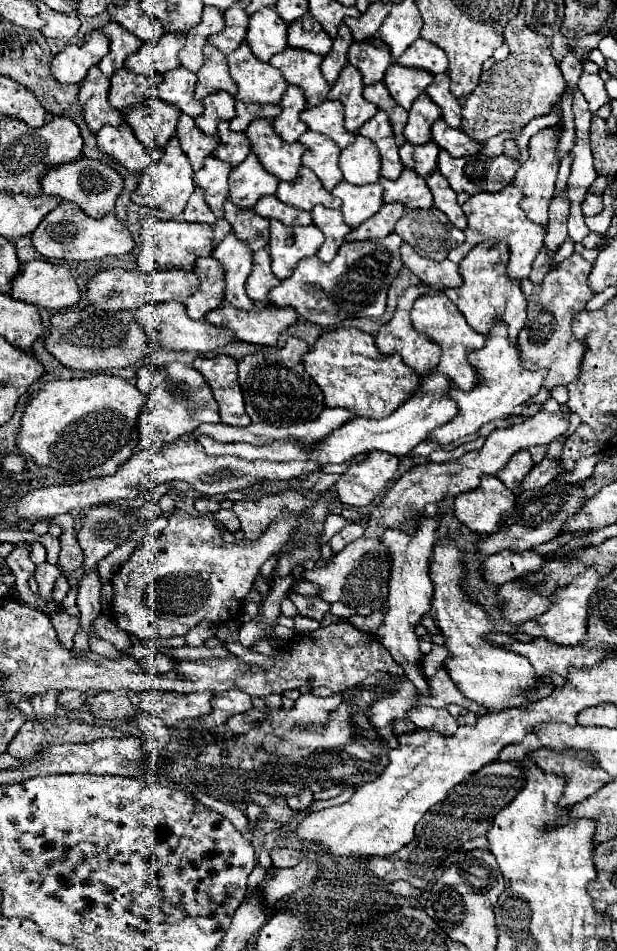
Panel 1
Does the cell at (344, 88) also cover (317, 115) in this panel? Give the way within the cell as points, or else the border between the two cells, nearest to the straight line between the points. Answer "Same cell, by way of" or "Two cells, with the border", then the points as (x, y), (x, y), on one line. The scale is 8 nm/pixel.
Two cells, with the border (327, 99), (337, 100), (338, 102), (341, 102), (341, 105), (344, 106), (344, 128), (349, 133), (358, 134)

